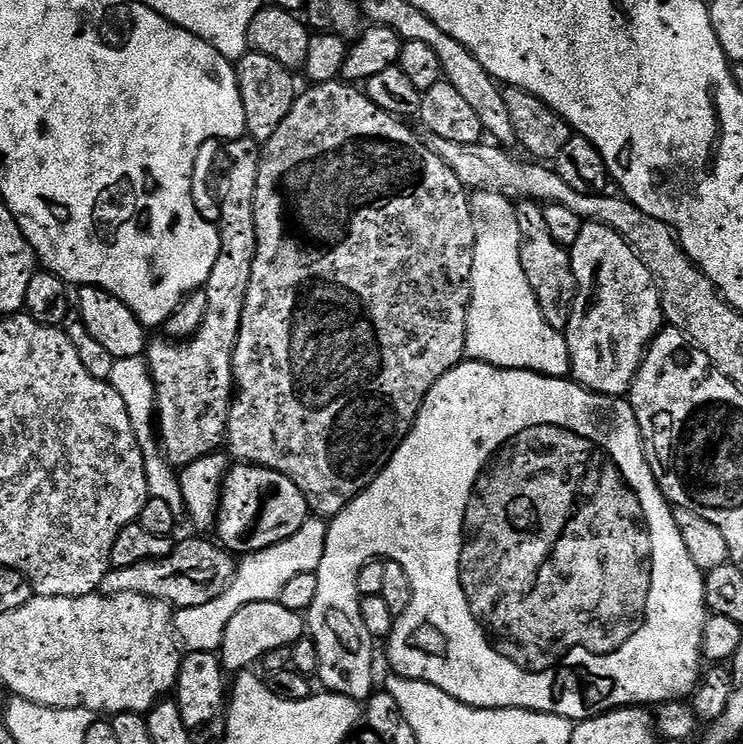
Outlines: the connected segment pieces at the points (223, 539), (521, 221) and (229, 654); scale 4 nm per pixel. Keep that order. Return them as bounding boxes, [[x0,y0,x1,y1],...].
[[214,463,309,554],[516,200,576,332],[219,600,305,674]]

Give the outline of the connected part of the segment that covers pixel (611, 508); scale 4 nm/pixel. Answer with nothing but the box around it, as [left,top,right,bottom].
[306,360,710,722]

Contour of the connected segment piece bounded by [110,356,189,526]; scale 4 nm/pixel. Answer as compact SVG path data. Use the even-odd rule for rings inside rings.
M144 356L122 358L115 361L112 366L112 388L118 390L122 402L126 402L126 414L130 414L130 426L134 426L134 438L138 438L138 446L144 455L146 466L146 486L151 498L159 498L167 502L170 511L174 513L177 525L184 526L189 523L188 507L182 498L182 490L177 473L171 464L164 459L162 445L158 439L158 421L156 419L156 387L148 369L148 362Z

